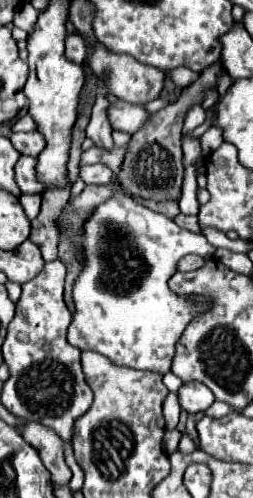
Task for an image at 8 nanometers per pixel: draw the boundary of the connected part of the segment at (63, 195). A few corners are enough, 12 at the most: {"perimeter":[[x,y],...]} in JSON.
{"perimeter":[[68,190],[42,196],[42,210],[32,220],[30,240],[42,258],[58,258],[58,220],[70,198]]}

